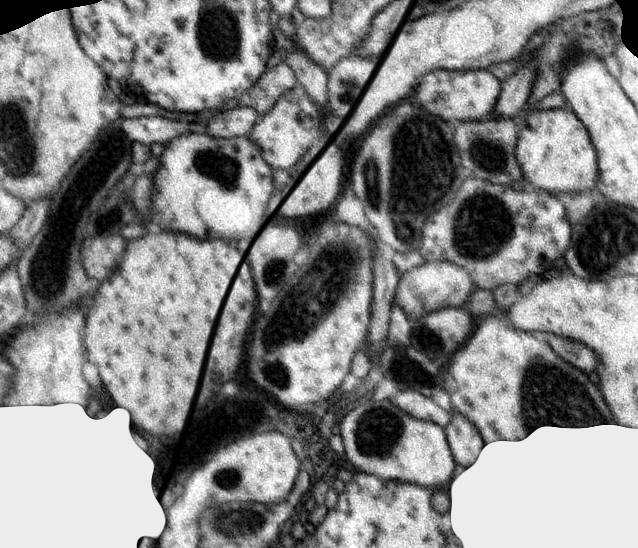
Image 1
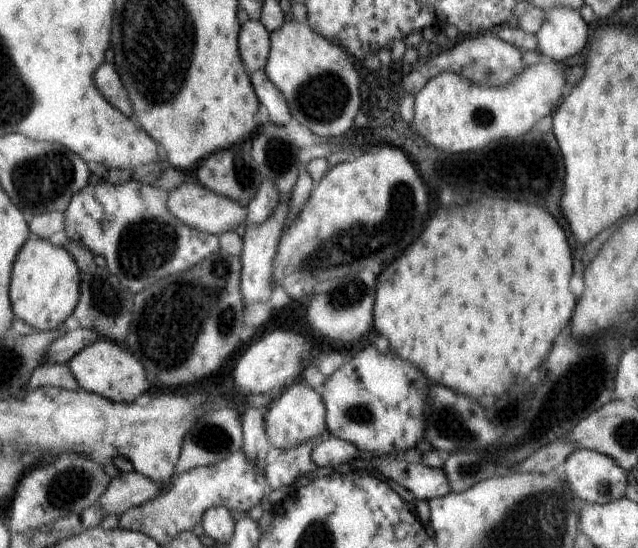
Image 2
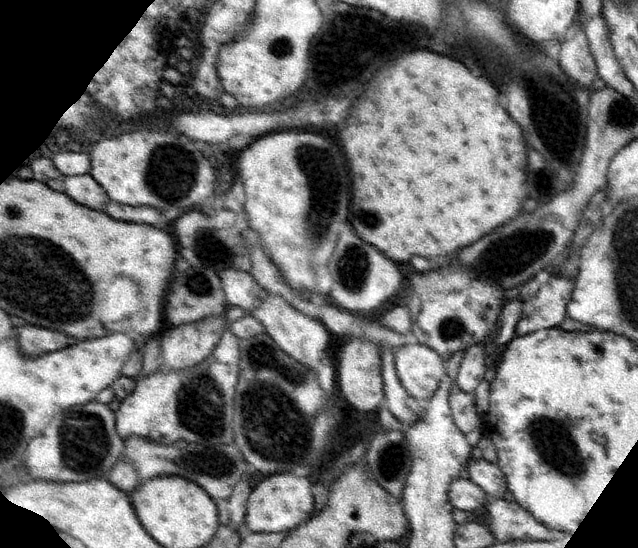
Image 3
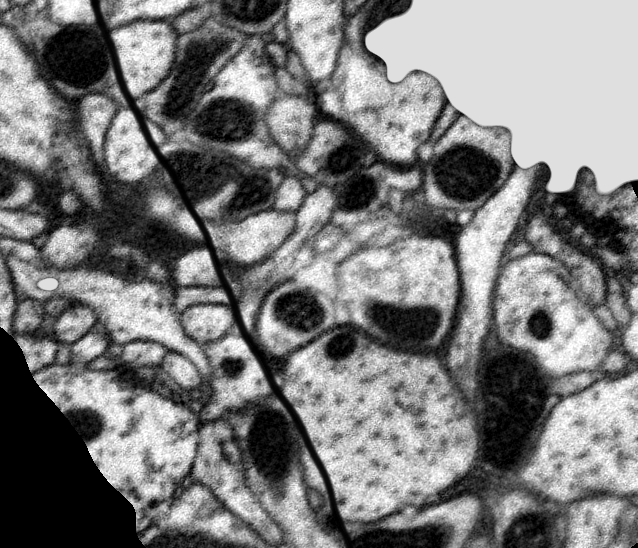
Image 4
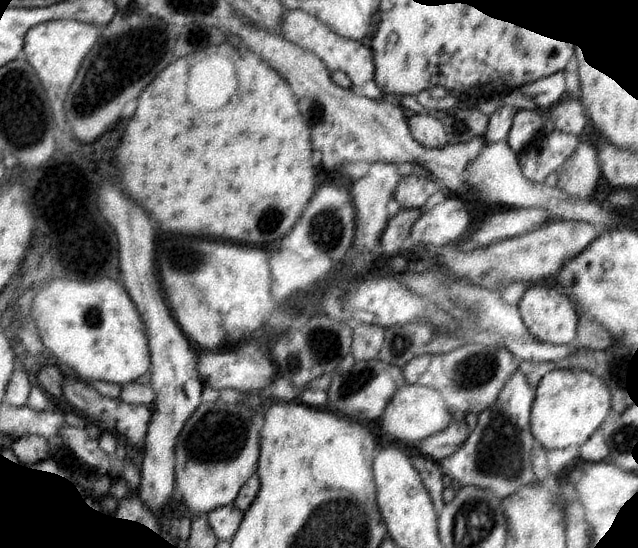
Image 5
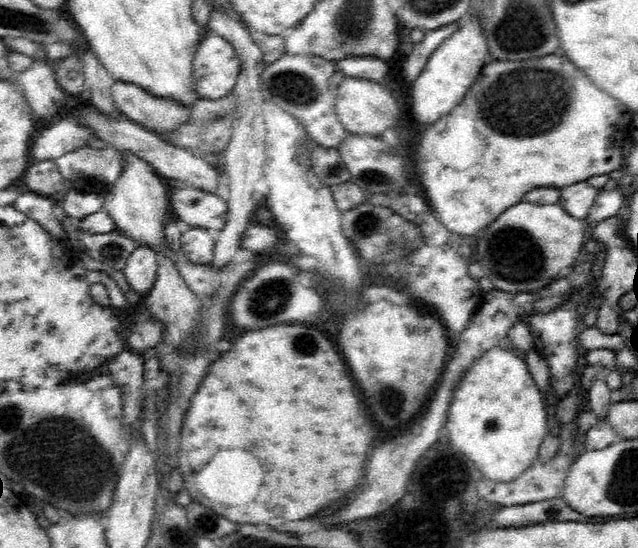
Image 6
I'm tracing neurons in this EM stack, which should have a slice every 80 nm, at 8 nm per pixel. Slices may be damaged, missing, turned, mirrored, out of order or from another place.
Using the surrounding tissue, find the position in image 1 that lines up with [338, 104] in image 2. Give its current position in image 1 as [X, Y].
[365, 434]

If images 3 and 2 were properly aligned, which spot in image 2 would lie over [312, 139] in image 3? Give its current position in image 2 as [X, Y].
[427, 192]

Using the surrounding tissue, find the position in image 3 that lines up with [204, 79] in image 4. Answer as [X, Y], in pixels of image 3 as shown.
[174, 446]

